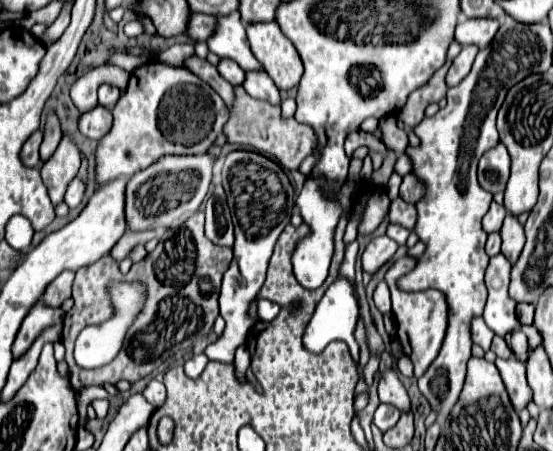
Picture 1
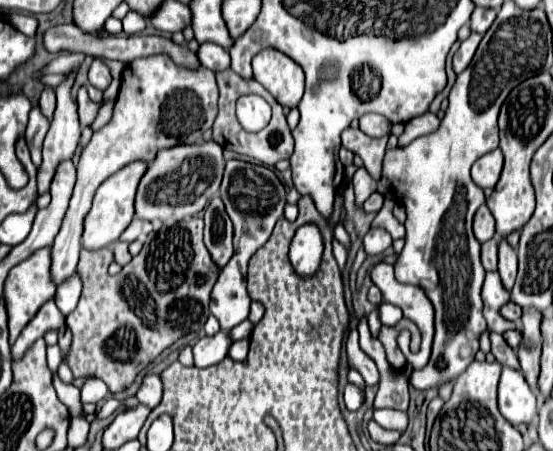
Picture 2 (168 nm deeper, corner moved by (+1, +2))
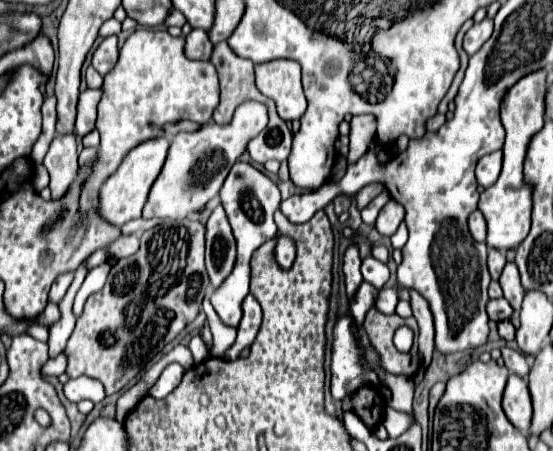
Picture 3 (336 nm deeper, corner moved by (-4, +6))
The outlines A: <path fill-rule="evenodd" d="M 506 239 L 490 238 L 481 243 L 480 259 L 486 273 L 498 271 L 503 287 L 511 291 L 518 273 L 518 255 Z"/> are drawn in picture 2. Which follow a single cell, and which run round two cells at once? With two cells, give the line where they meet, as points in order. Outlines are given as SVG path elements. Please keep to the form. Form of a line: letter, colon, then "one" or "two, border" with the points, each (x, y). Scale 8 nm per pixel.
A: two, border (499, 240), (497, 242), (498, 270)

